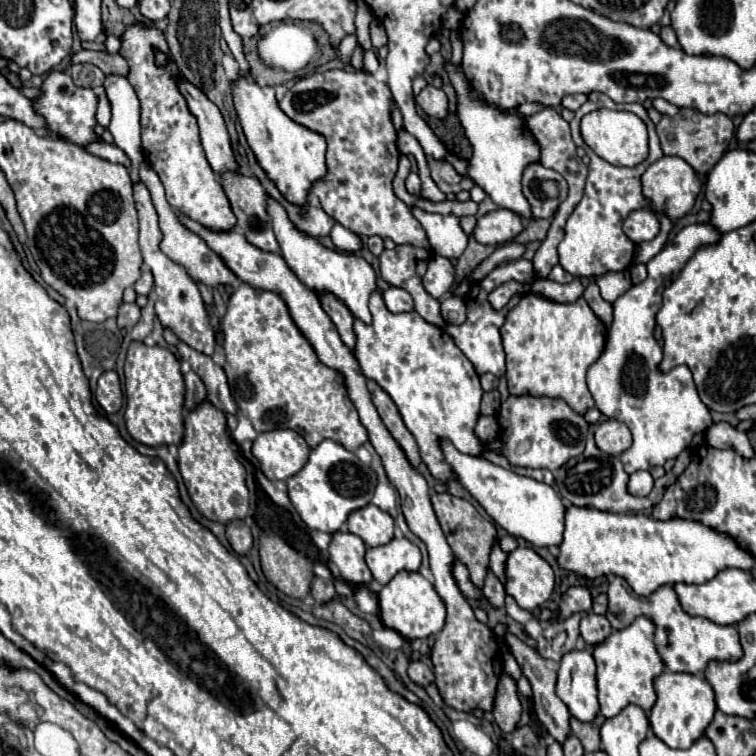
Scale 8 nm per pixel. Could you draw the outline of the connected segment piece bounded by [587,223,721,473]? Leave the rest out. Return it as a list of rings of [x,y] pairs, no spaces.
[[[687,225],[683,227],[661,253],[649,261],[647,279],[633,285],[615,303],[615,317],[607,337],[607,347],[597,363],[587,373],[589,391],[597,409],[617,421],[623,421],[633,433],[633,445],[621,455],[621,463],[627,473],[665,465],[667,459],[677,459],[681,451],[691,445],[693,435],[703,433],[711,423],[711,411],[703,405],[697,395],[691,371],[673,369],[669,373],[659,371],[661,347],[653,337],[655,315],[661,309],[661,293],[679,275],[679,269],[687,263],[687,257],[703,245],[715,245],[721,233],[709,225]]]

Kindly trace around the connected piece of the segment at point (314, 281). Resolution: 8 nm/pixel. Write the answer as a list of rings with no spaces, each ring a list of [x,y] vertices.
[[[267,199],[267,209],[269,215],[273,219],[273,231],[277,237],[277,243],[281,247],[281,255],[287,261],[289,269],[311,289],[315,291],[331,291],[335,293],[347,307],[349,311],[359,317],[365,323],[371,323],[371,313],[369,313],[369,295],[373,289],[377,289],[375,285],[375,271],[373,267],[359,255],[347,255],[347,253],[339,253],[339,251],[331,251],[325,249],[317,239],[309,237],[307,233],[299,231],[287,217],[285,209],[273,201]]]

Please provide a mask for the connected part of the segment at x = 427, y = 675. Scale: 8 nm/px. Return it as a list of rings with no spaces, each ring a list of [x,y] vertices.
[[[411,661],[411,663],[409,663],[409,677],[411,677],[417,685],[421,685],[421,687],[431,685],[433,679],[435,679],[431,667],[427,667],[423,661]]]

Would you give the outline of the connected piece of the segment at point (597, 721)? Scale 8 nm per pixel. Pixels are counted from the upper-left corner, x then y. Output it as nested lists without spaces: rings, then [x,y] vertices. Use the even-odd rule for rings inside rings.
[[[599,713],[593,721],[589,721],[589,723],[583,723],[583,721],[575,719],[575,717],[571,717],[571,731],[579,737],[579,741],[581,741],[583,749],[585,749],[587,753],[601,749],[599,729],[601,729],[603,721],[605,721],[605,717],[603,717],[601,713]]]

